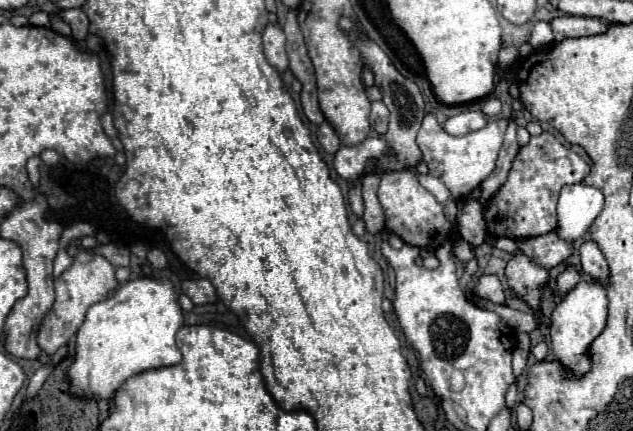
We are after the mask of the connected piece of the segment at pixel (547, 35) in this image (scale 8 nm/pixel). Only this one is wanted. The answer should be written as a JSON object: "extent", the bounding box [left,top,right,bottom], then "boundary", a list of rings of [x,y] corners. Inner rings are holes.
{"extent":[531,22,553,48],"boundary":[[[537,22],[535,28],[533,28],[533,34],[531,34],[531,46],[533,48],[539,48],[539,46],[547,46],[553,42],[553,32],[549,28],[547,22]]]}

